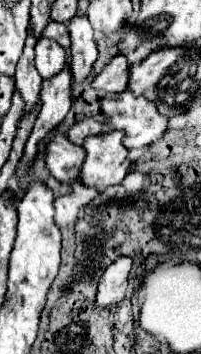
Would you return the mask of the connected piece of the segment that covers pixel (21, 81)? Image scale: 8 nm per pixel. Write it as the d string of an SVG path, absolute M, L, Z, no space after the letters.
M28 30L24 54L22 54L18 68L16 68L16 90L22 92L22 100L26 100L26 112L30 112L30 108L34 108L40 100L38 96L40 96L42 78L38 76L38 72L34 68L34 46L36 46L36 42L38 40Z

